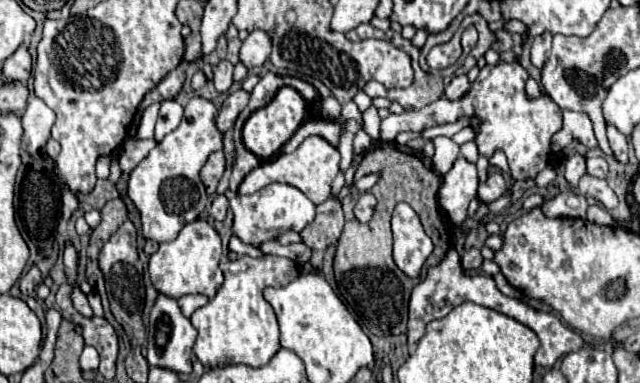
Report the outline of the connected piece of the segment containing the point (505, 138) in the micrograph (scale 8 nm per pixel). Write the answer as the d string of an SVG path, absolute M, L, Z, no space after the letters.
M498 63L498 65L484 65L476 81L472 83L470 91L462 95L458 101L450 101L440 97L438 101L422 107L404 111L400 115L388 115L382 119L380 139L394 141L394 137L402 131L422 131L442 123L456 123L462 117L478 117L480 125L472 127L476 133L478 153L484 157L492 157L494 151L504 151L508 157L510 173L518 179L534 179L538 171L546 167L546 157L550 153L550 139L552 135L562 129L562 109L548 97L542 95L540 99L528 99L524 85L528 81L528 71L520 63Z

